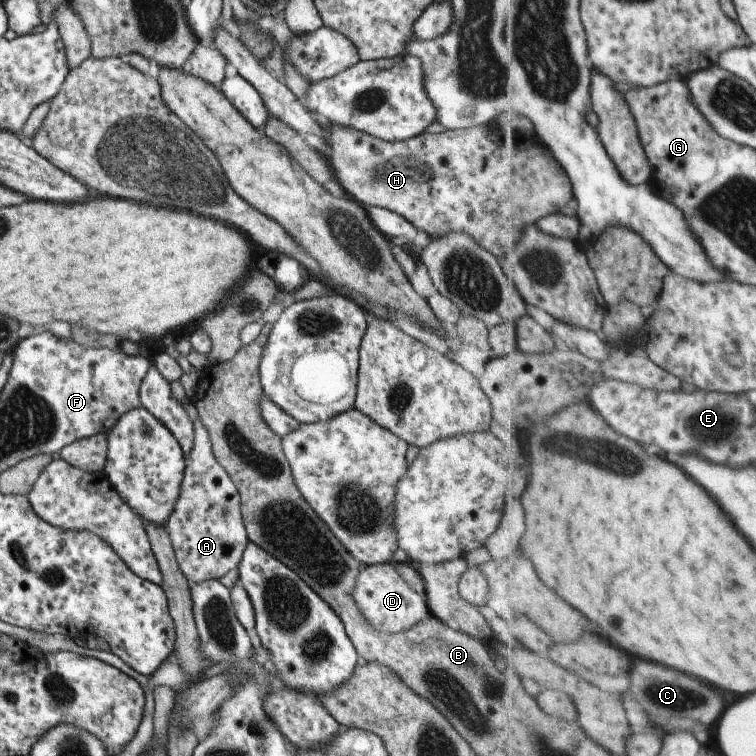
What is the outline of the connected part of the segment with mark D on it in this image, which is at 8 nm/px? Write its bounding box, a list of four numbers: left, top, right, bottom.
[353,562,429,634]

